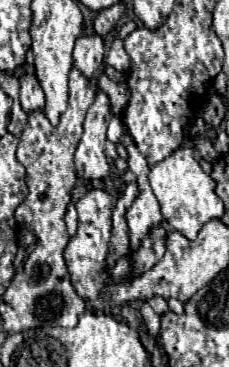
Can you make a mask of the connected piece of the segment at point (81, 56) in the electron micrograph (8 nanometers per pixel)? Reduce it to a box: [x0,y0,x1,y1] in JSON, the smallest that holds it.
[73,34,105,78]

